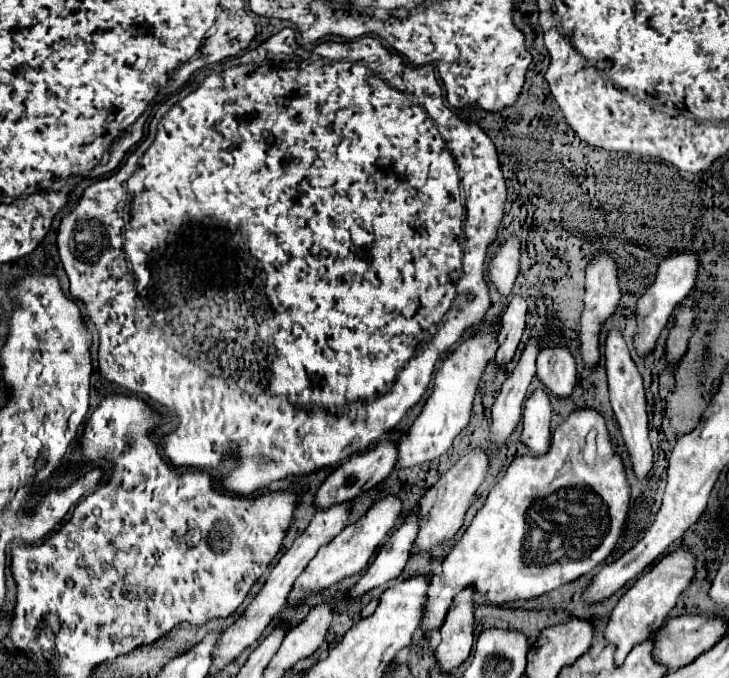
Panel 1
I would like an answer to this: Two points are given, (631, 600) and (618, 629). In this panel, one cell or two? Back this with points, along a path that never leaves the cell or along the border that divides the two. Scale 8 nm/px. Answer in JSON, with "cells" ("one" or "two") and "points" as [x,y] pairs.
{"cells":"one","points":[[618,614]]}

